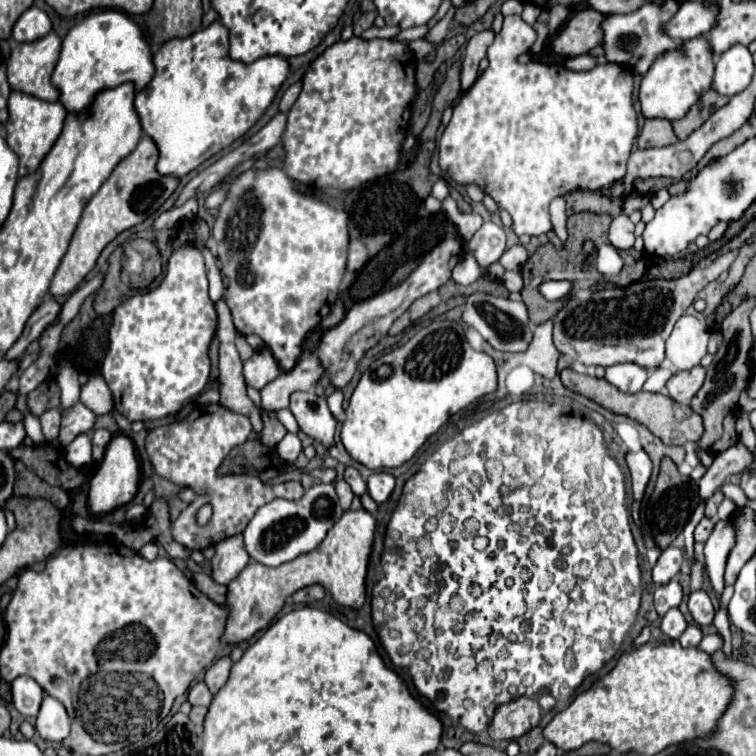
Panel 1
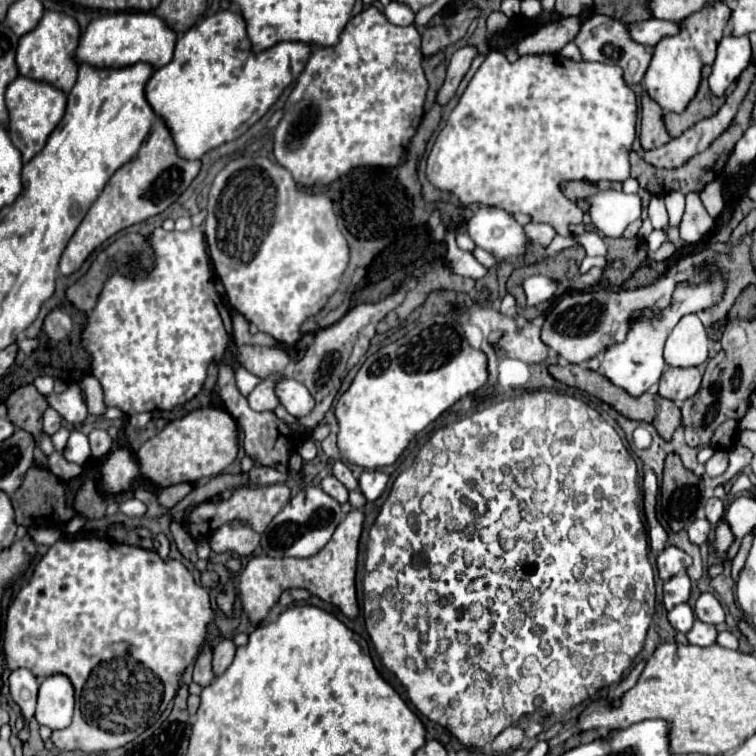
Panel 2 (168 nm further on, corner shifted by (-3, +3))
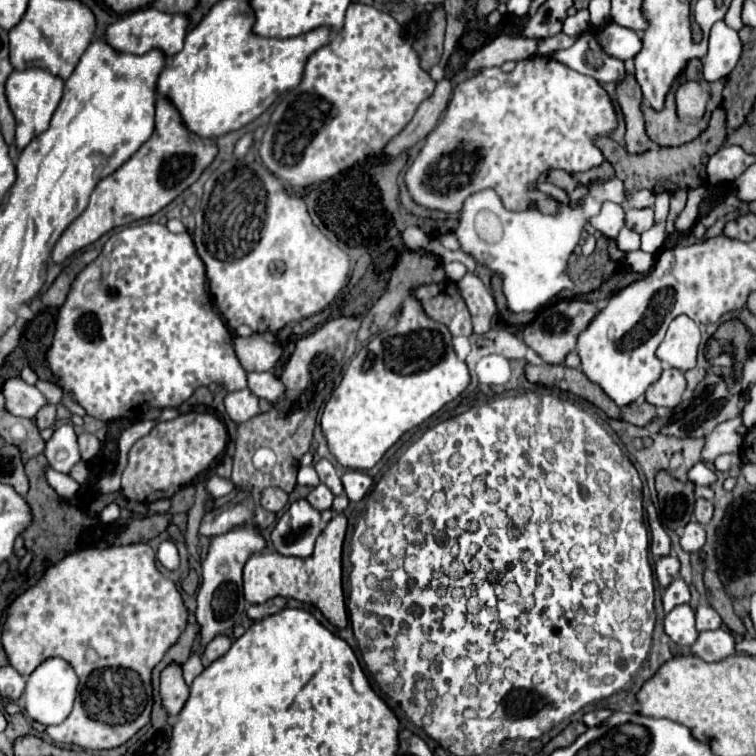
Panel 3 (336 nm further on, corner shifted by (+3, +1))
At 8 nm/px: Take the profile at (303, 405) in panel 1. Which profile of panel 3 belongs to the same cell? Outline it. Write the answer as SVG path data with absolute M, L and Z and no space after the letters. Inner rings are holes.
M251 372L249 376L249 390L257 398L265 398L271 404L277 404L285 396L283 382L273 372Z

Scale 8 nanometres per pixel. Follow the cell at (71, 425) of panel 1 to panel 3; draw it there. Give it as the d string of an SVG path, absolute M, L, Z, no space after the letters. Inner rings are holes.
M11 378L3 386L3 394L7 400L7 410L13 416L35 418L35 414L49 404L49 400L35 388L25 384L21 378Z

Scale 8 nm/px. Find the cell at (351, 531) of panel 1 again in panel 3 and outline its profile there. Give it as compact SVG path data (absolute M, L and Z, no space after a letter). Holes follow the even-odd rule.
M335 514L333 520L325 526L321 536L315 542L315 552L309 558L281 558L277 552L257 552L253 554L243 568L243 594L249 604L265 604L275 596L295 598L317 606L323 616L337 628L347 626L347 608L341 584L341 554L343 540L347 532L347 518Z

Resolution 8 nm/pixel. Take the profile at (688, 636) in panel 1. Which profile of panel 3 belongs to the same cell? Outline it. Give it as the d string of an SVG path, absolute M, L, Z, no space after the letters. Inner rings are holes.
M717 628L709 632L699 632L699 638L691 646L691 652L705 662L717 662L729 654L735 654L735 640L731 632Z

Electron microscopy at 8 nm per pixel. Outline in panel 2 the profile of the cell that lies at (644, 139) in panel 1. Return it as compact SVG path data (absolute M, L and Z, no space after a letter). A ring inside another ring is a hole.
M647 94L641 98L641 134L639 134L643 150L653 150L671 140L663 124L663 110L655 104Z

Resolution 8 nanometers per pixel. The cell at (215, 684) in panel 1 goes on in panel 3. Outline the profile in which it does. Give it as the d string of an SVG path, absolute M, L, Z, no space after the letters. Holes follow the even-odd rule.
M219 634L219 636L215 636L211 642L209 642L209 646L205 648L205 654L203 654L203 658L201 658L201 662L203 662L203 666L207 668L209 664L213 664L217 658L221 658L227 650L229 650L229 646L231 646L233 642L227 638L227 636L223 636L223 634Z

